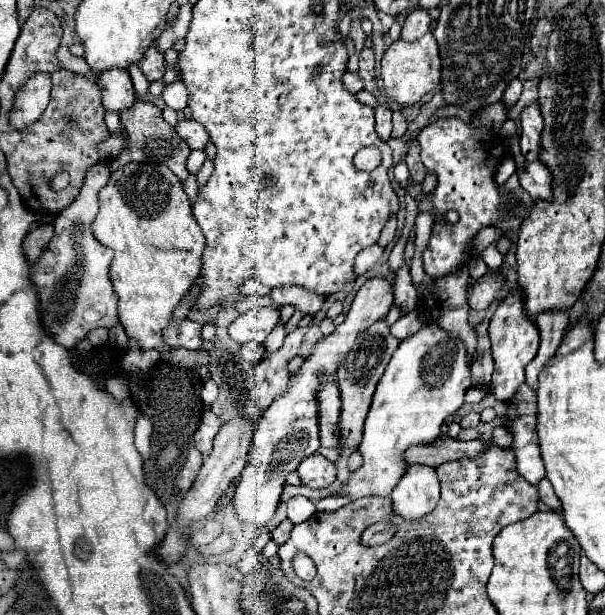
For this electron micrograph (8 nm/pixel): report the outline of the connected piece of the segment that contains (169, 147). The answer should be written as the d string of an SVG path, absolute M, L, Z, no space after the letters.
M137 99L127 111L121 111L119 117L121 117L121 125L127 133L129 143L113 163L117 163L119 167L123 167L127 163L133 163L133 161L135 163L165 163L179 177L179 181L185 181L189 177L189 171L185 169L185 161L187 161L191 151L187 149L185 141L175 133L175 127L171 127L161 117L159 107L155 107L153 103Z

